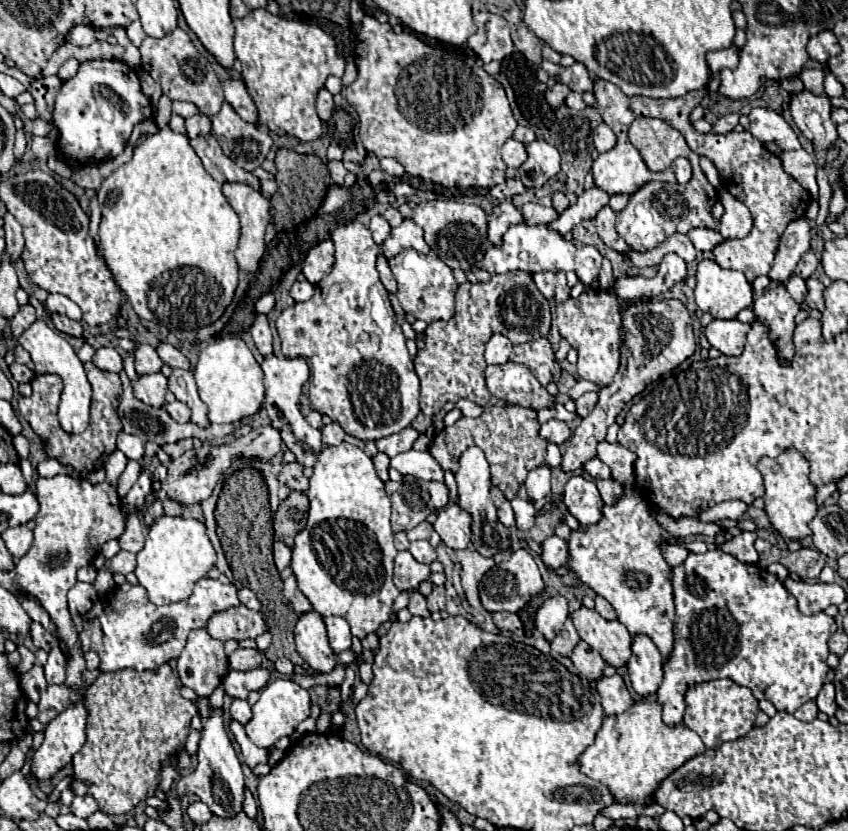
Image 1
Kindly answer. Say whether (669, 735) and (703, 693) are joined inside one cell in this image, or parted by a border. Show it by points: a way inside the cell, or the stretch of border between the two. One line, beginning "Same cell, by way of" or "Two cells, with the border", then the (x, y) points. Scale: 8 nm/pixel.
Two cells, with the border (683, 723), (700, 736), (707, 749)

